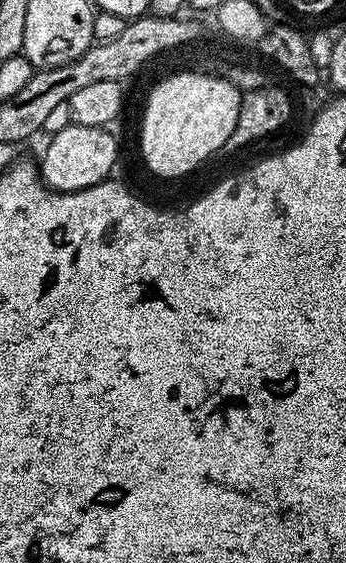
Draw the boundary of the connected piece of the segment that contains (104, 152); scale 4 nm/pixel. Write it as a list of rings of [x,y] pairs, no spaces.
[[[70,124],[48,138],[49,146],[39,160],[39,176],[56,193],[74,193],[106,180],[117,165],[117,141],[108,128]]]

